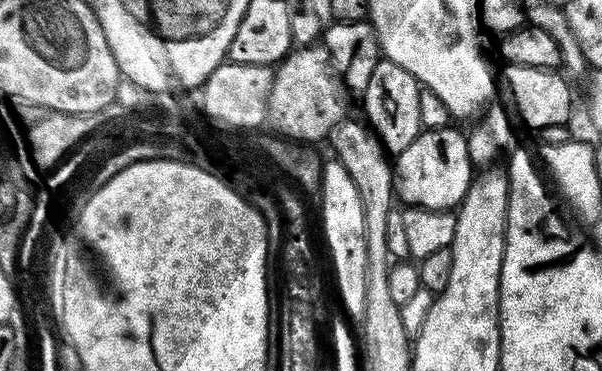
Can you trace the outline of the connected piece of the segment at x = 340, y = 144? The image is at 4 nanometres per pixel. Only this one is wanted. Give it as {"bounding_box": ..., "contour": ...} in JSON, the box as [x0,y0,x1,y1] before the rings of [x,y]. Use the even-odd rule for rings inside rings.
{"bounding_box":[328,118,393,230],"contour":[[[346,118],[337,123],[328,135],[328,143],[332,150],[333,159],[344,166],[350,180],[357,187],[359,195],[363,198],[363,212],[365,214],[365,226],[368,230],[384,230],[387,226],[387,218],[391,213],[390,200],[393,201],[393,171],[384,164],[383,151],[375,142],[371,131],[361,122],[354,122]]]}

